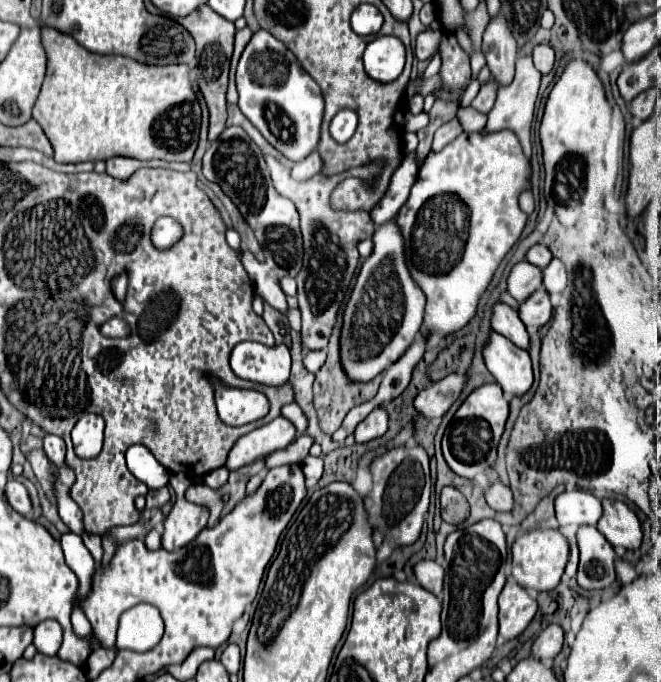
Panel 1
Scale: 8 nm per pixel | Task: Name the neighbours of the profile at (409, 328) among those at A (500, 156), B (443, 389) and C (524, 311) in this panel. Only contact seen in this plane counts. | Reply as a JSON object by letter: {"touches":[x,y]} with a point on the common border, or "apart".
{"A":{"touches":[411,274]},"B":"apart","C":"apart"}

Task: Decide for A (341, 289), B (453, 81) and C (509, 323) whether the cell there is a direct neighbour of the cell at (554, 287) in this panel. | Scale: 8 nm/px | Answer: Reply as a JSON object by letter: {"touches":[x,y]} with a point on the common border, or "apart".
{"A":"apart","B":"apart","C":"apart"}

